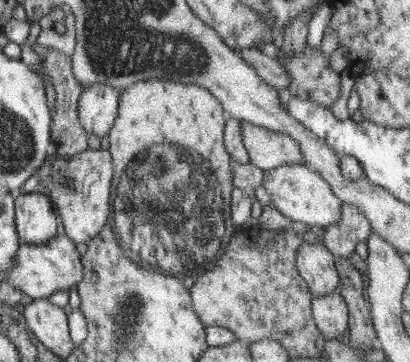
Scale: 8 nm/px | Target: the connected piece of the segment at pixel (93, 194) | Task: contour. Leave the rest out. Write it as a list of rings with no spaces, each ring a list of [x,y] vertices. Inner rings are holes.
[[[86,149],[82,153],[66,156],[56,151],[38,169],[39,189],[44,188],[57,205],[66,234],[77,243],[88,243],[111,222],[116,206],[110,206],[112,184],[115,177],[115,162],[107,150]]]

